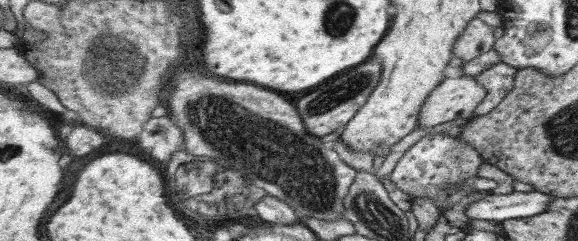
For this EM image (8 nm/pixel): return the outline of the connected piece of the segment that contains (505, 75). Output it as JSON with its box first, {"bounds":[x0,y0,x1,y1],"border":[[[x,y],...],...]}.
{"bounds":[472,62,519,119],"border":[[[502,62],[496,63],[494,67],[486,69],[481,74],[474,76],[480,84],[486,86],[486,97],[474,111],[472,119],[483,119],[502,101],[503,96],[508,90],[512,89],[514,75],[519,69],[506,65]]]}

